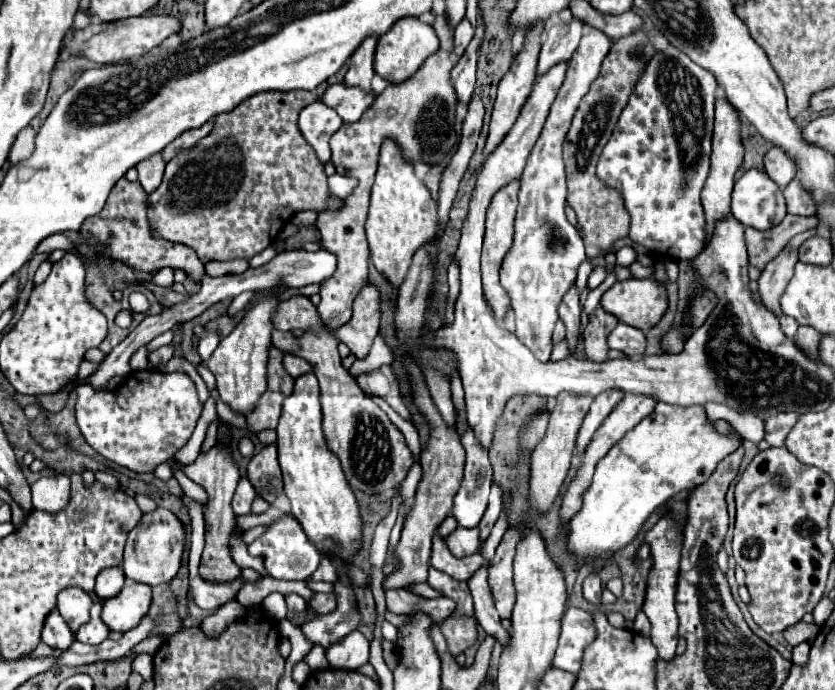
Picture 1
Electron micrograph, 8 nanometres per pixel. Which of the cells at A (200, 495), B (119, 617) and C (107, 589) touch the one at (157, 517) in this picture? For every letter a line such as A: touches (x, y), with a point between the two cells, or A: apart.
A: apart
B: touches (140, 582)
C: touches (123, 572)

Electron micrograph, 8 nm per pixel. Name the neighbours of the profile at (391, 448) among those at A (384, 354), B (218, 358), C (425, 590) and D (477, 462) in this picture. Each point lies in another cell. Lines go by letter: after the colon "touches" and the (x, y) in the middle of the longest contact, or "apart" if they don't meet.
A: touches (351, 374)
B: touches (272, 337)
C: apart
D: apart

